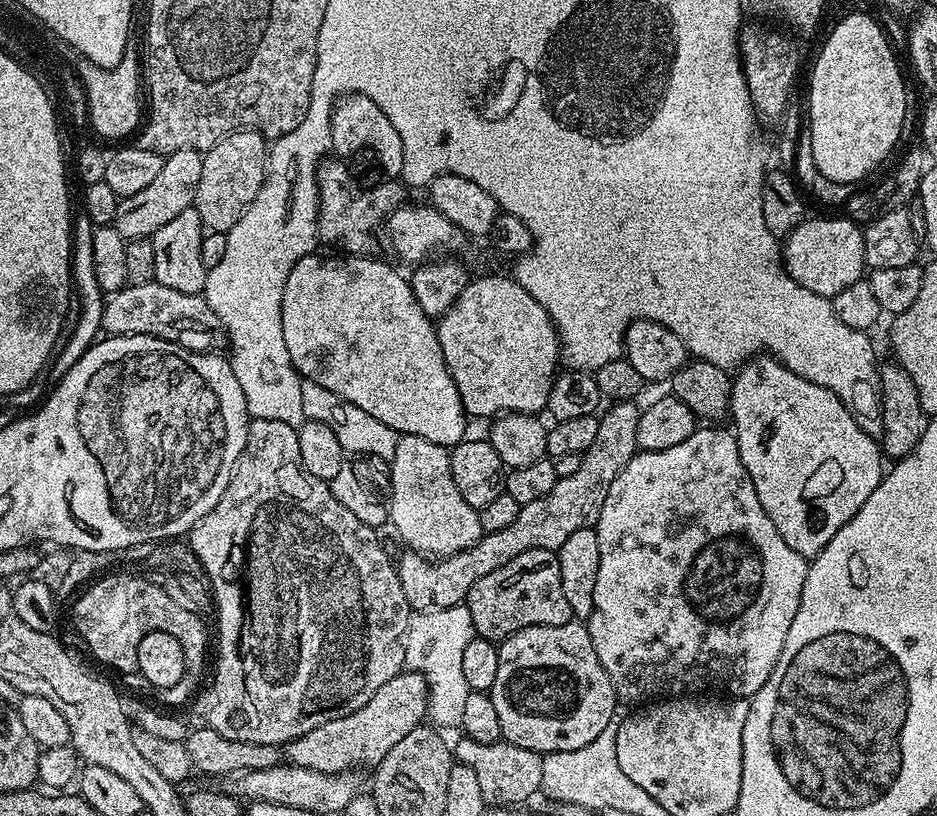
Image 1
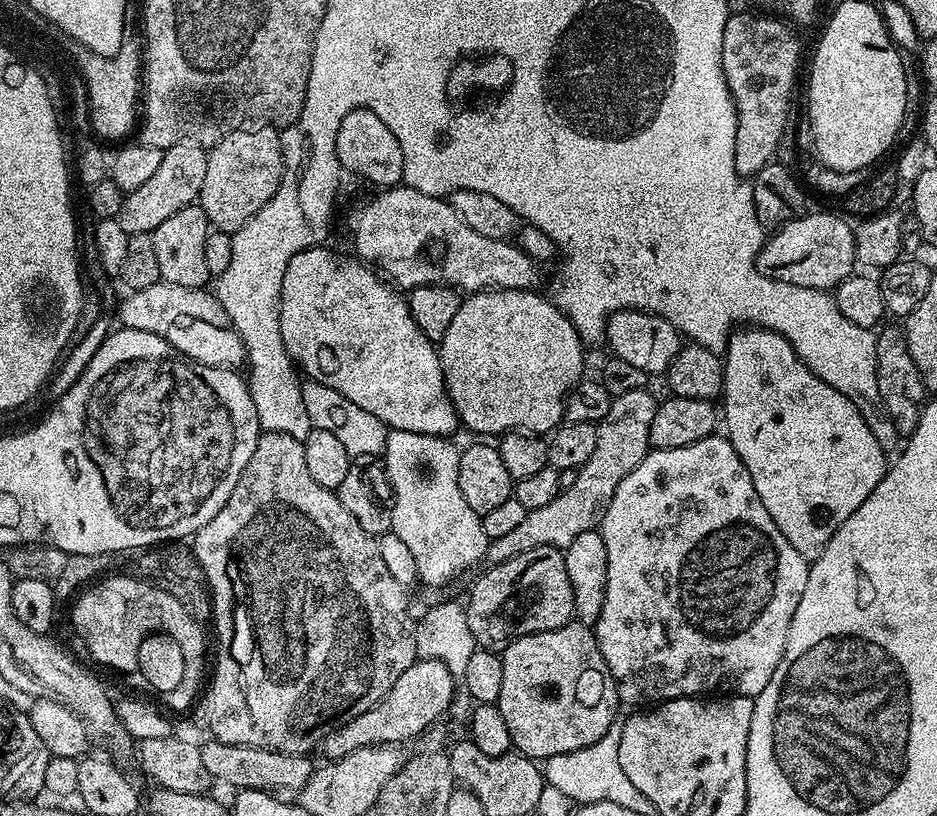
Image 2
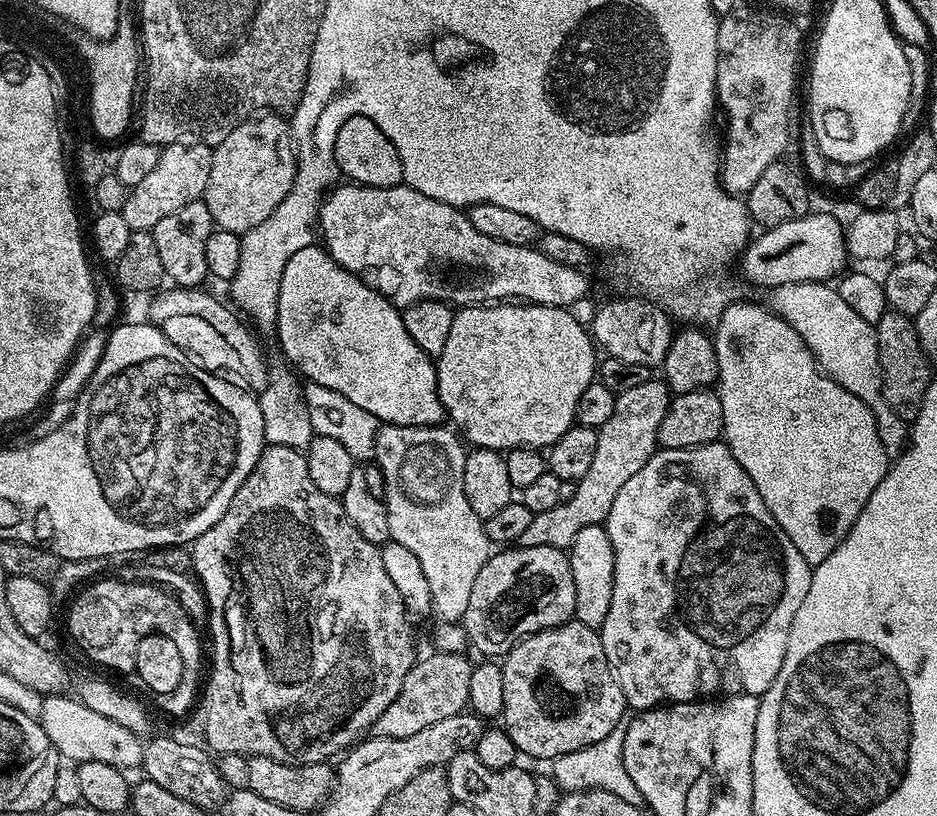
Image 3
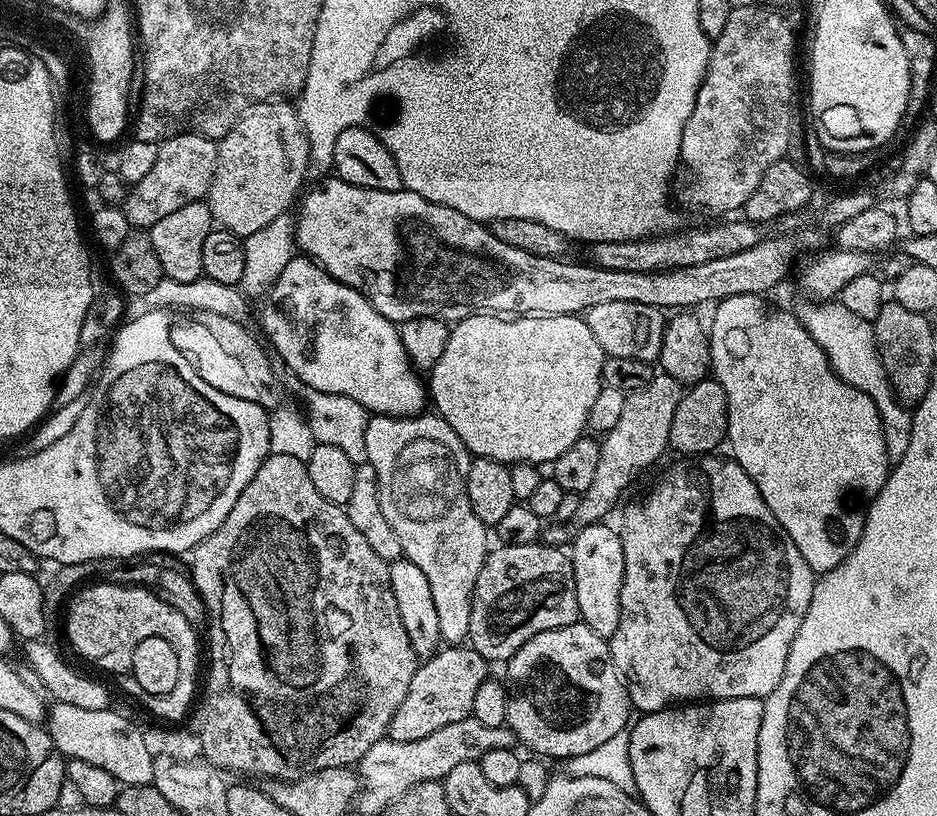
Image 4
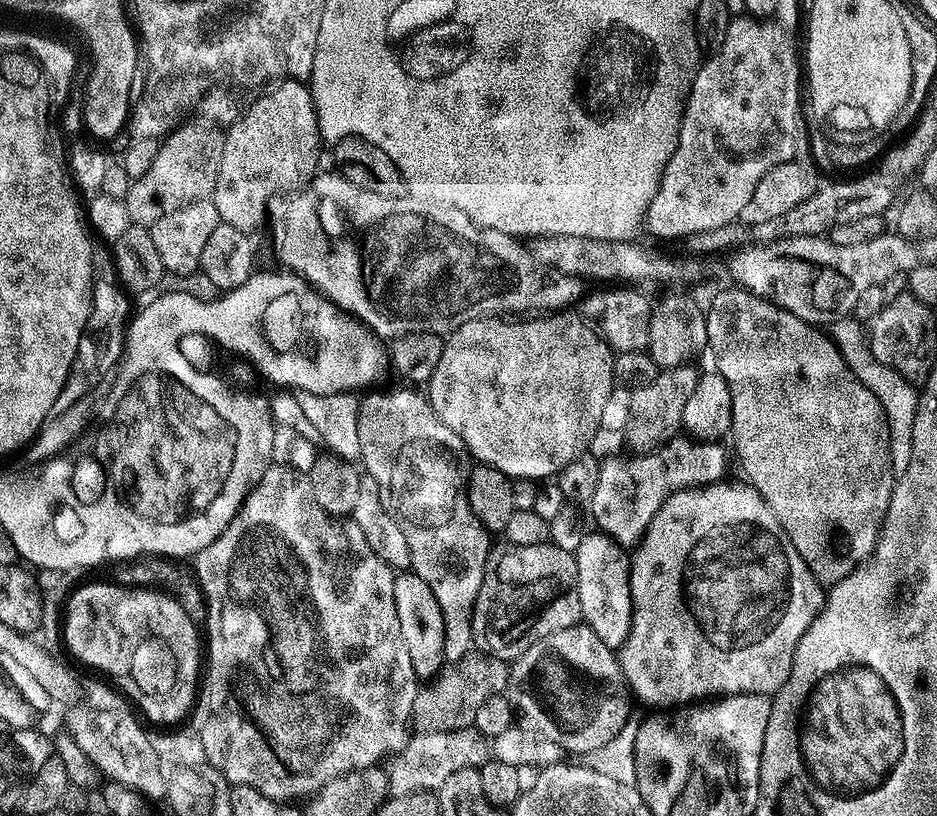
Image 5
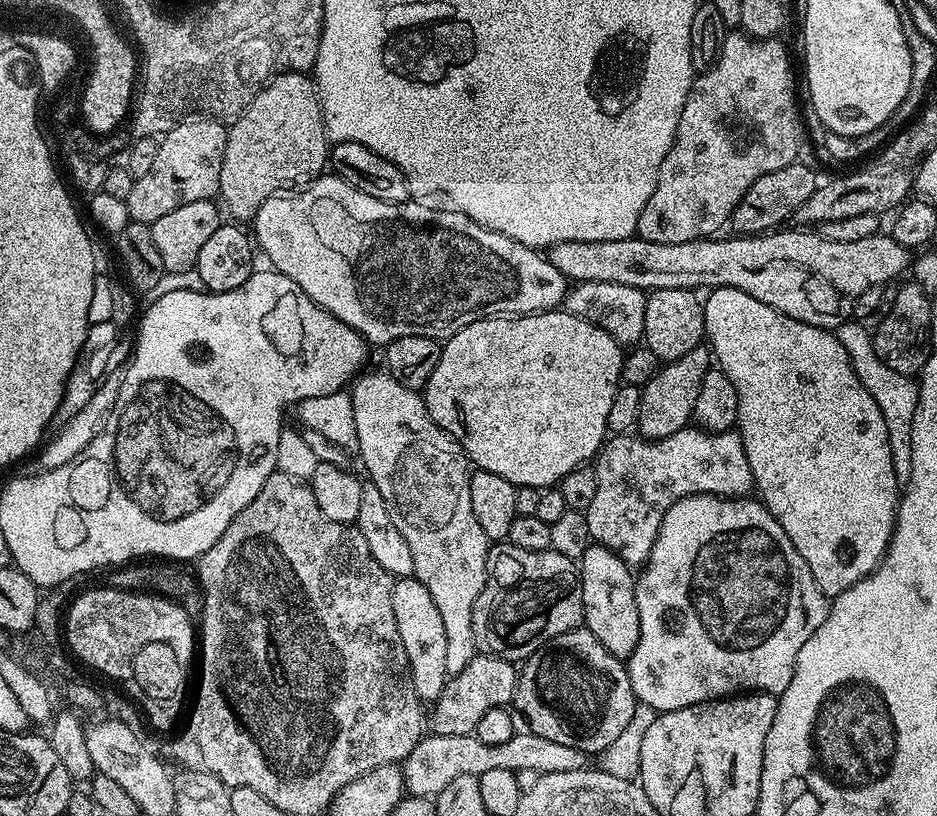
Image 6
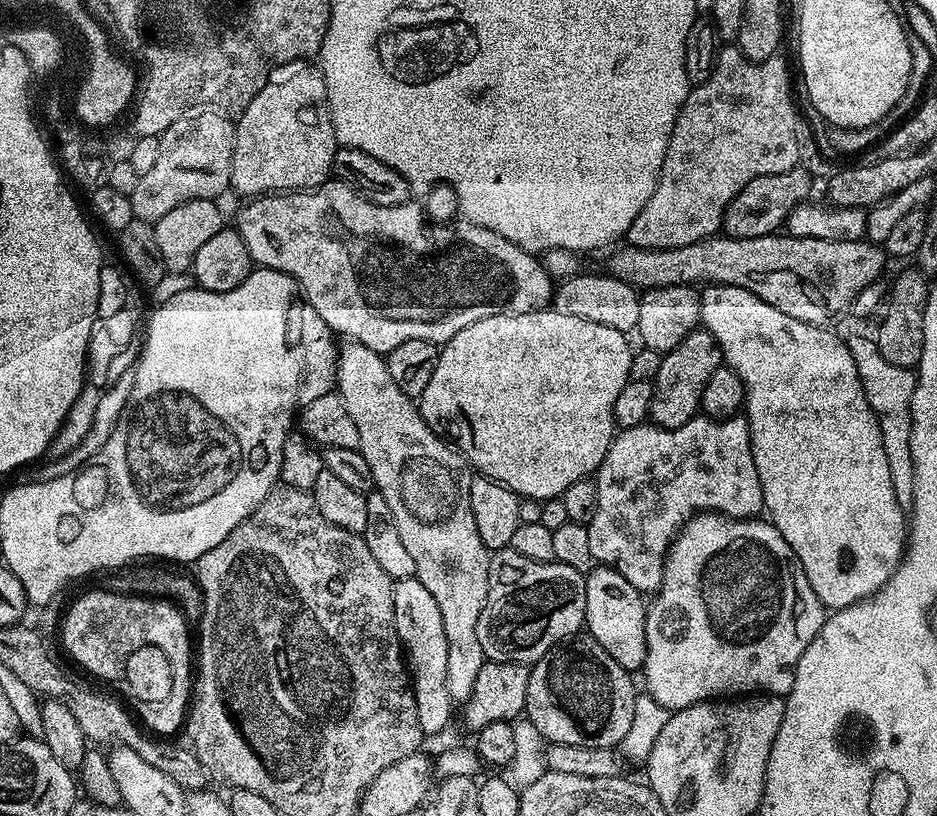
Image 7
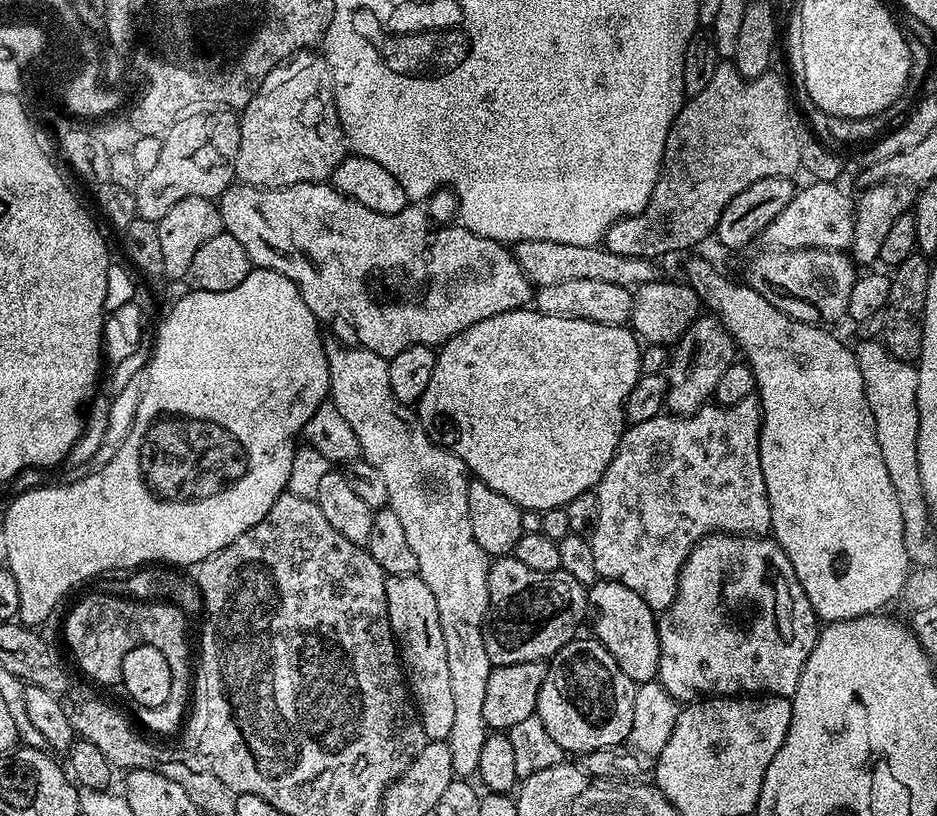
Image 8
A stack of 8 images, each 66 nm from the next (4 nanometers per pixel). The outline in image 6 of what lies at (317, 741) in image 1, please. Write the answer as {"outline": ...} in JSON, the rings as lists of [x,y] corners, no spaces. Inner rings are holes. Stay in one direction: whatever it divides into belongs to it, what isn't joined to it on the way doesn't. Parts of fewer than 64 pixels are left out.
{"outline":[[[478,654],[458,675],[451,677],[444,685],[442,694],[434,702],[436,708],[430,712],[430,728],[435,735],[475,733],[482,714],[491,708],[502,708],[512,704],[512,695],[516,692],[518,668],[513,661],[503,660],[500,656]]]}

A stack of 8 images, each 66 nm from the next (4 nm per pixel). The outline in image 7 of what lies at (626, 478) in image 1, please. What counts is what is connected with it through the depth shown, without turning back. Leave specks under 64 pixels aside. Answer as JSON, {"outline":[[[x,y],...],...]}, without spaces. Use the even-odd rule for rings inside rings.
{"outline":[[[698,512],[685,522],[672,541],[672,547],[668,549],[668,556],[664,559],[662,582],[646,608],[646,658],[642,677],[644,676],[644,684],[648,687],[645,688],[647,695],[669,710],[689,708],[691,704],[703,704],[705,700],[736,698],[741,694],[760,693],[787,697],[788,691],[794,686],[798,658],[802,658],[806,646],[810,646],[825,619],[826,609],[818,594],[814,594],[790,542],[782,538],[782,534],[771,522],[764,518],[733,520],[731,516],[723,516],[720,512]]]}

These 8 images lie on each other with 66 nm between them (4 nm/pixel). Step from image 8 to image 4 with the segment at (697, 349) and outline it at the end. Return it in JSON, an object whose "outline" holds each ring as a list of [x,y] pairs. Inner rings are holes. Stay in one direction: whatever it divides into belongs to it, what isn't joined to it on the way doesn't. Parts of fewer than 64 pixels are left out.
{"outline":[[[653,375],[652,380],[640,392],[626,395],[626,406],[622,406],[622,415],[614,430],[603,433],[598,454],[598,470],[594,470],[594,482],[590,490],[580,496],[580,505],[575,523],[583,526],[603,521],[604,516],[616,504],[616,499],[636,480],[643,468],[648,468],[663,452],[669,451],[670,421],[682,395],[682,385],[673,376]]]}

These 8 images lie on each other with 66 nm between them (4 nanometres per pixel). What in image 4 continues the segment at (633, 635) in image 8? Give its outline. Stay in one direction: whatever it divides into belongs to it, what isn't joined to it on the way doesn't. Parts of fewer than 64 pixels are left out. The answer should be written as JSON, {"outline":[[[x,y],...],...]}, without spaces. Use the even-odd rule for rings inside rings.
{"outline":[[[608,522],[585,524],[580,533],[570,540],[570,555],[574,566],[574,590],[578,590],[580,620],[594,634],[610,638],[618,630],[622,578],[624,577],[624,555],[619,531]]]}

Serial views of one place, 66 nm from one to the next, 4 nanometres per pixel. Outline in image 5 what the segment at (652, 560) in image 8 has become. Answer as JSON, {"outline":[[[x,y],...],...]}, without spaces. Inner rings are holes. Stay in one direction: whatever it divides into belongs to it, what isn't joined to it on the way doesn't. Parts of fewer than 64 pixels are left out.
{"outline":[[[677,438],[655,452],[635,455],[634,460],[605,459],[598,474],[598,490],[594,490],[590,505],[595,527],[621,546],[638,544],[644,529],[670,494],[715,483],[725,475],[729,453],[720,447],[716,442]]]}

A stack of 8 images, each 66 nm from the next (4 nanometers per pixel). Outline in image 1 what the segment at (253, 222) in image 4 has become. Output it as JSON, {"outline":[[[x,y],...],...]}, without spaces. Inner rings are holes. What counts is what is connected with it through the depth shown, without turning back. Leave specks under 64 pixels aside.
{"outline":[[[231,132],[203,153],[202,178],[198,178],[194,207],[198,210],[205,229],[228,233],[234,222],[242,218],[250,202],[258,198],[268,154],[265,137],[259,132]]]}

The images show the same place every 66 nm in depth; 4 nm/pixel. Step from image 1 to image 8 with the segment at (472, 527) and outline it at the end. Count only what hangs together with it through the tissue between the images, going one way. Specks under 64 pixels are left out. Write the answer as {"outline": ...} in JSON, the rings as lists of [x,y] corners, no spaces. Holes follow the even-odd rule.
{"outline":[[[339,342],[335,343],[334,346],[334,348],[328,346],[324,349],[324,353],[328,359],[330,402],[338,410],[338,414],[342,414],[342,418],[346,418],[346,422],[350,422],[350,430],[354,430],[354,435],[358,438],[360,455],[363,460],[369,463],[370,466],[374,466],[374,468],[382,474],[389,495],[387,507],[392,508],[394,514],[398,514],[398,518],[402,521],[406,538],[410,541],[410,546],[414,549],[414,558],[418,558],[418,575],[422,578],[422,582],[426,582],[426,586],[430,586],[430,594],[434,594],[434,602],[438,606],[438,622],[442,622],[442,638],[446,638],[446,659],[450,666],[450,687],[452,697],[454,697],[454,723],[452,723],[450,734],[446,737],[446,741],[449,746],[455,775],[460,778],[472,778],[478,773],[478,757],[482,754],[482,742],[486,742],[490,731],[488,723],[484,721],[482,706],[486,704],[486,686],[488,685],[488,679],[490,678],[494,665],[490,654],[486,654],[486,642],[484,641],[484,622],[488,619],[488,566],[490,557],[484,553],[482,546],[478,546],[478,542],[474,542],[474,529],[470,526],[470,506],[468,505],[468,481],[470,479],[470,473],[468,469],[465,468],[464,463],[462,463],[455,454],[430,439],[426,434],[426,430],[420,424],[419,415],[417,415],[409,405],[398,402],[398,398],[394,398],[394,394],[390,390],[388,360],[385,359],[385,357],[374,354],[363,346],[345,346]]]}

